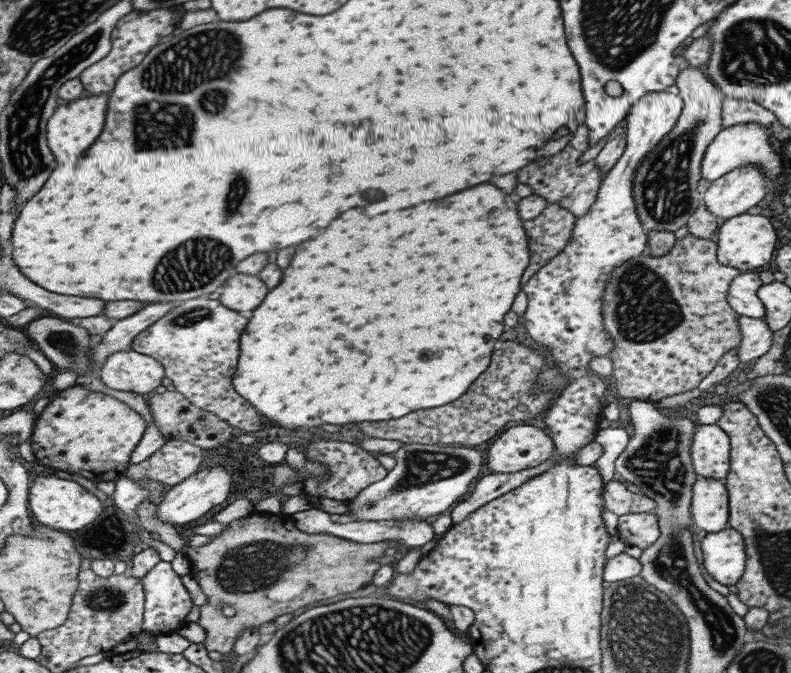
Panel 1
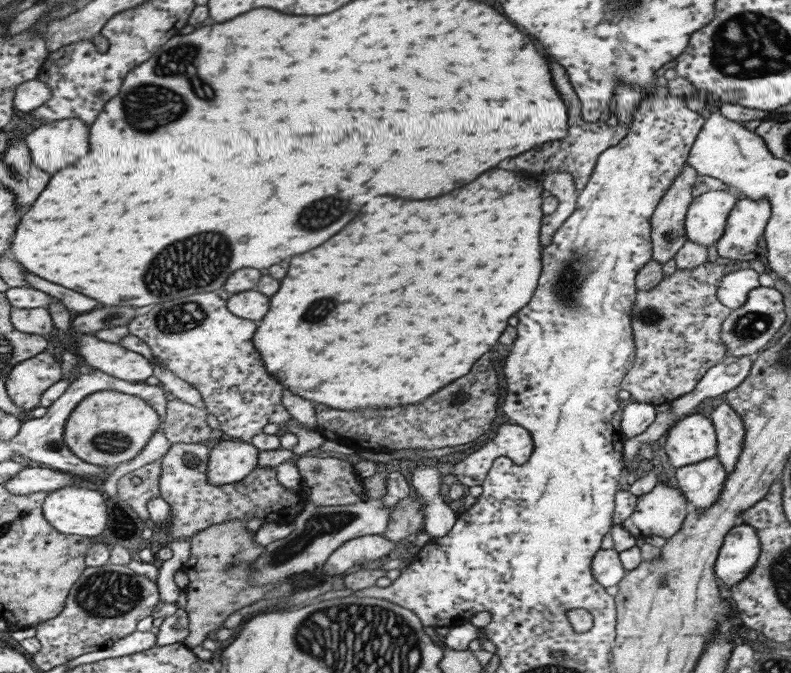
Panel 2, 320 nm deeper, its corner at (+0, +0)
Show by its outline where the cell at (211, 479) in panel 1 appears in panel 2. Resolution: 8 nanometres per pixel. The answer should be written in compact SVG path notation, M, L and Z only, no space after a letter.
M222 440L208 454L205 478L209 486L233 485L247 477L257 465L257 452L250 442Z

